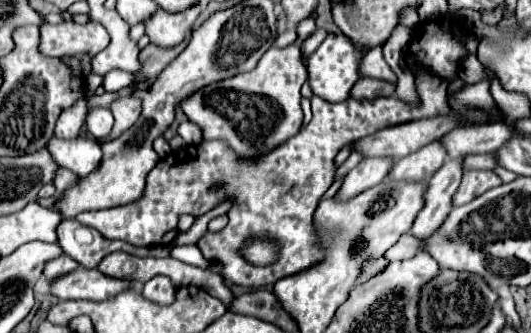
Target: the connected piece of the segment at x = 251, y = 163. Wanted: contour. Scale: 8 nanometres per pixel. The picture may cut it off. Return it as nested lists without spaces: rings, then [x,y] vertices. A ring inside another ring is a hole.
[[[409,67],[409,71],[419,75],[419,83],[415,83],[415,91],[419,95],[419,105],[411,105],[401,101],[399,97],[375,97],[375,99],[345,99],[341,103],[329,103],[317,95],[311,97],[311,111],[313,119],[291,139],[281,143],[281,147],[275,147],[271,153],[263,155],[263,159],[235,159],[235,151],[227,147],[223,141],[205,141],[199,145],[187,145],[181,151],[175,151],[163,159],[171,161],[159,161],[157,167],[149,173],[147,177],[147,189],[143,197],[135,203],[123,205],[123,207],[113,207],[113,209],[103,209],[103,211],[85,211],[77,215],[77,221],[97,229],[103,237],[107,239],[121,239],[137,247],[147,247],[147,245],[166,245],[174,241],[178,235],[178,221],[183,214],[190,214],[198,217],[221,205],[223,201],[231,199],[231,207],[227,211],[229,215],[229,225],[233,227],[231,233],[237,233],[237,247],[229,251],[229,263],[223,263],[221,277],[241,285],[241,287],[263,287],[269,283],[275,283],[277,279],[295,275],[299,271],[305,271],[307,267],[313,267],[315,263],[321,263],[325,259],[325,249],[321,247],[321,239],[315,231],[313,225],[313,213],[315,207],[319,205],[321,197],[325,191],[331,187],[337,165],[335,165],[335,155],[351,141],[363,139],[367,135],[373,135],[379,129],[397,125],[397,123],[407,123],[411,119],[423,119],[429,115],[447,115],[447,81],[439,79],[437,75],[423,75],[423,71],[415,71],[415,67]],[[249,237],[267,237],[267,239],[277,239],[281,253],[279,261],[271,267],[253,267],[247,261],[239,257],[239,249],[245,245]]]

